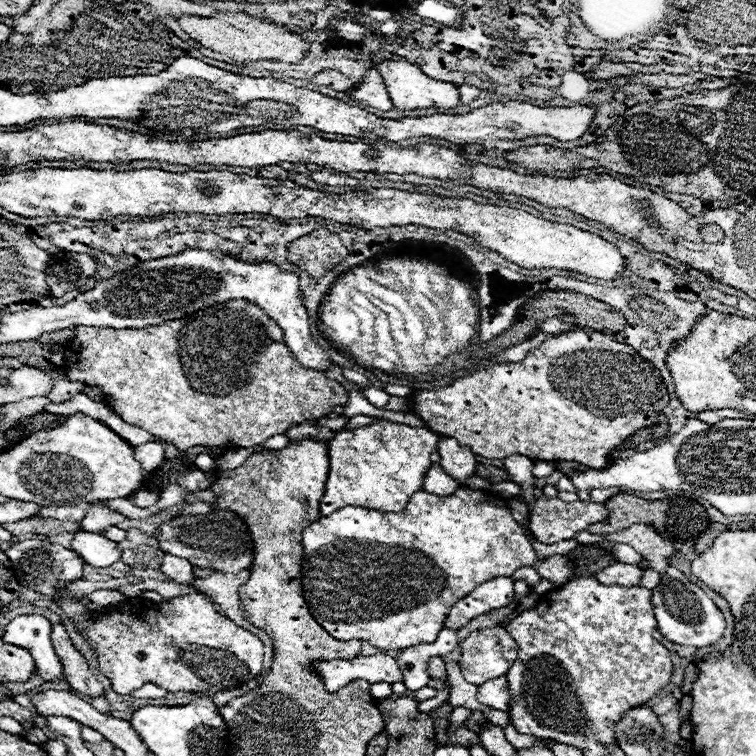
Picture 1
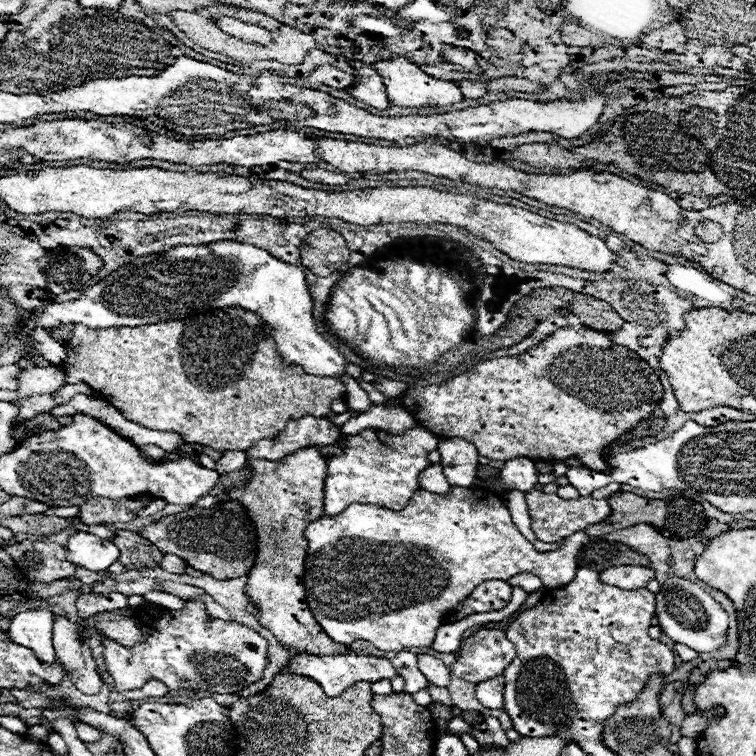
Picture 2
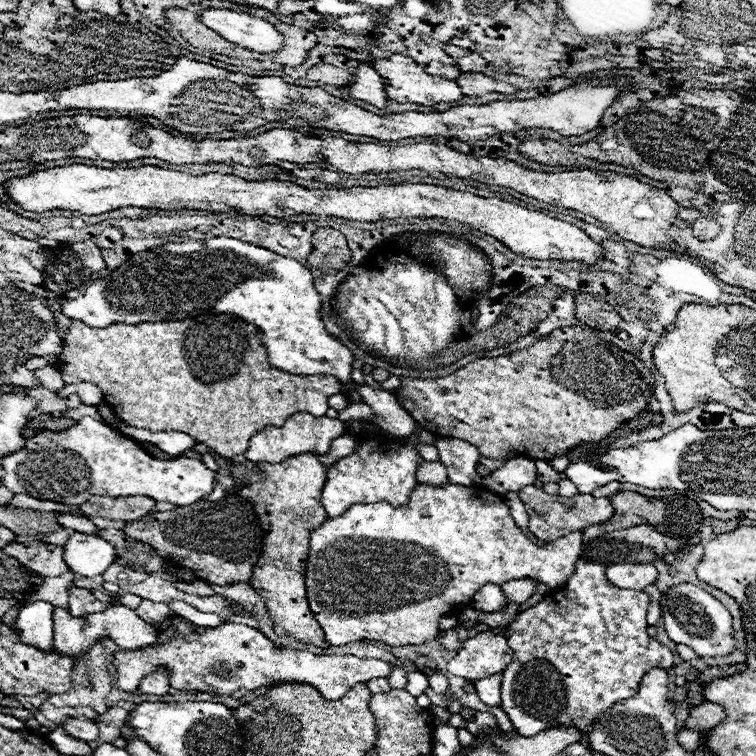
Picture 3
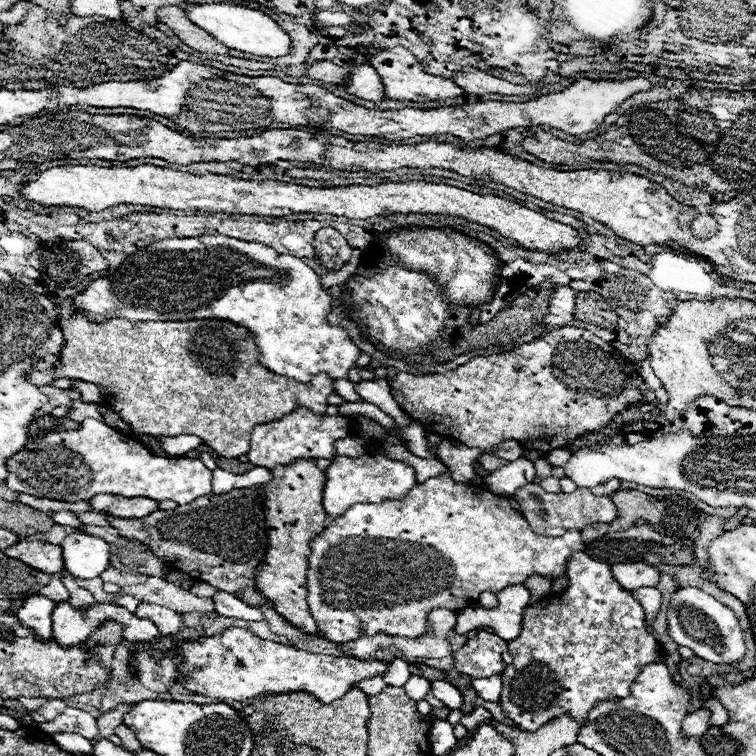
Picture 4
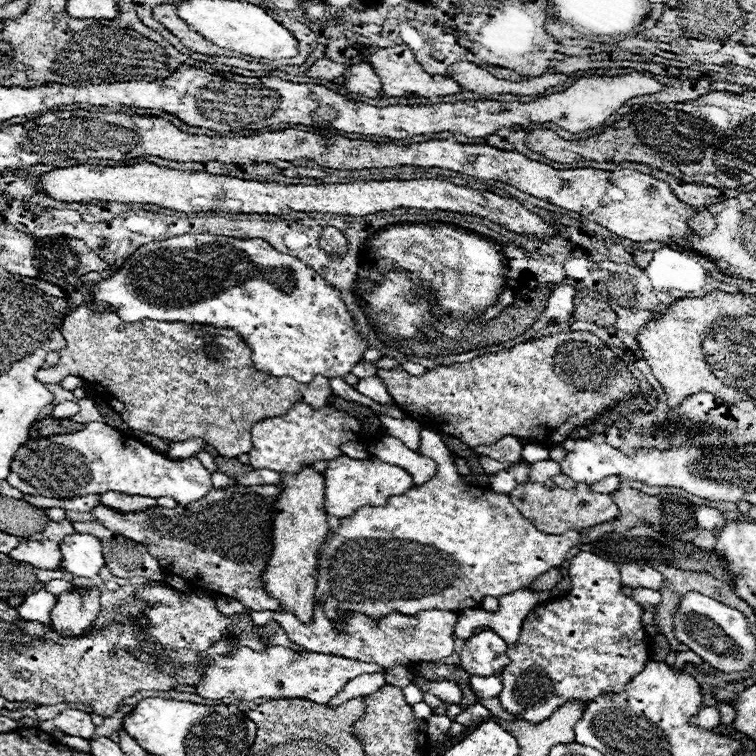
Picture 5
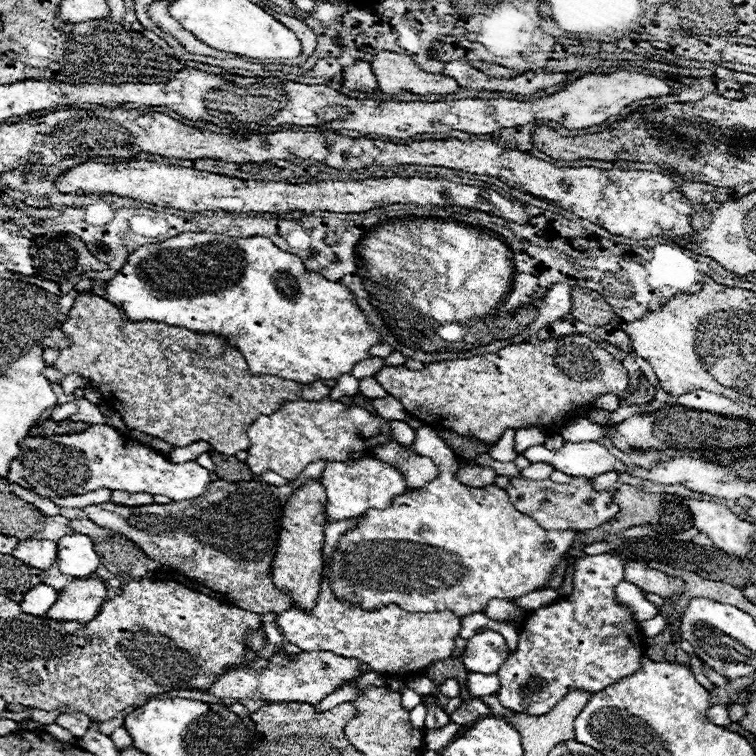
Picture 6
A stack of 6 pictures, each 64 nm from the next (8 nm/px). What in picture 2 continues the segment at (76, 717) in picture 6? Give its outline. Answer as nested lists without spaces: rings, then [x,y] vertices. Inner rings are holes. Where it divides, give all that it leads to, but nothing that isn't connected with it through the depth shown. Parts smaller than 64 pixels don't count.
[[[76,722],[74,728],[76,728],[76,736],[78,736],[82,742],[98,742],[98,740],[100,740],[100,730],[94,728],[94,726],[90,726],[90,724]]]

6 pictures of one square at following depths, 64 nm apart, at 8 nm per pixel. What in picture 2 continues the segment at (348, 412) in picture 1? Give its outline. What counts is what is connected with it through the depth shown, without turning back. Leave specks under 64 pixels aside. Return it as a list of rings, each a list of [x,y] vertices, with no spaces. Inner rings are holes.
[[[218,240],[198,246],[182,244],[160,254],[138,256],[114,270],[114,274],[92,284],[78,300],[42,306],[34,326],[48,330],[60,324],[84,324],[90,328],[144,326],[164,320],[182,320],[210,308],[242,308],[246,312],[256,312],[270,328],[276,350],[286,364],[298,364],[306,374],[342,378],[347,409],[370,410],[368,394],[346,372],[348,362],[344,354],[316,328],[312,316],[314,298],[308,290],[304,270],[244,242]]]

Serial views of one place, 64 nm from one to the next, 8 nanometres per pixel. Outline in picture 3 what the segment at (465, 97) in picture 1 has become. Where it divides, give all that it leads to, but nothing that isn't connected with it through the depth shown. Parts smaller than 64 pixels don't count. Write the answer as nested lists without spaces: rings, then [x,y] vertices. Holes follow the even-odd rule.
[[[464,72],[456,78],[456,84],[462,88],[464,96],[484,96],[488,92],[500,92],[500,94],[516,94],[518,88],[512,84],[494,80],[480,72]]]

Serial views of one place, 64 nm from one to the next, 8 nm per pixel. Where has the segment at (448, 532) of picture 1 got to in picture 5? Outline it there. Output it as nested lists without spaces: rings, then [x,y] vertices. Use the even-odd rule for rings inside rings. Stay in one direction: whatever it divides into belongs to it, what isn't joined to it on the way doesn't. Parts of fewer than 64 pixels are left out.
[[[422,428],[418,452],[438,464],[438,472],[432,480],[410,488],[402,496],[392,496],[384,508],[364,506],[356,514],[342,518],[340,526],[330,530],[328,540],[320,546],[318,588],[314,598],[316,604],[324,600],[328,618],[334,618],[336,608],[344,612],[362,612],[372,618],[386,616],[388,612],[410,616],[422,610],[462,612],[466,608],[480,608],[486,596],[500,598],[516,590],[528,590],[540,574],[560,566],[572,546],[577,546],[581,551],[592,550],[591,544],[580,542],[578,531],[542,534],[514,508],[506,494],[466,484],[458,474],[452,454],[442,442],[440,434]]]

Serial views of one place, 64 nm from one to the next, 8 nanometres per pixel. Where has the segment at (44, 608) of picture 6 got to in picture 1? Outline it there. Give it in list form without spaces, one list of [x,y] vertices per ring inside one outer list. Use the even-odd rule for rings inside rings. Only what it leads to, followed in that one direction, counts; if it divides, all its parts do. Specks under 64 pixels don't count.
[[[40,614],[16,616],[6,626],[6,632],[4,632],[4,642],[30,650],[30,654],[38,666],[38,674],[46,682],[58,680],[64,674],[60,660],[52,648],[50,632],[52,632],[50,620]]]

